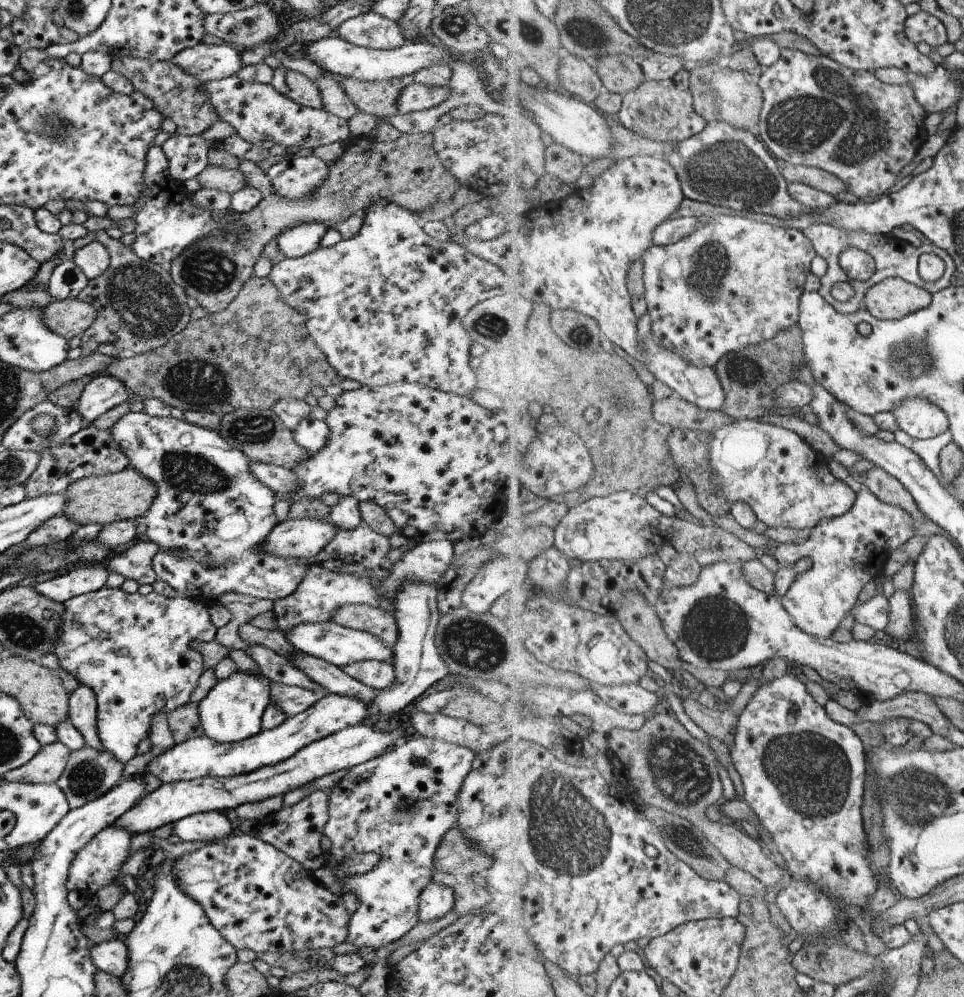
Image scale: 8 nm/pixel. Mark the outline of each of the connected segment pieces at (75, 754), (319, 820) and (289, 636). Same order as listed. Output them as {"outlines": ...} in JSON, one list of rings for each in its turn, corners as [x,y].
{"outlines":[[[[85,744],[79,750],[70,751],[66,765],[55,783],[65,796],[69,809],[74,809],[113,788],[119,782],[122,770],[122,762],[112,752],[105,749],[100,751]]],[[[315,789],[308,796],[291,806],[283,806],[278,811],[274,812],[267,818],[257,820],[256,833],[251,832],[255,838],[262,840],[264,843],[270,844],[273,848],[284,852],[291,860],[296,860],[306,871],[310,873],[325,866],[326,862],[323,860],[325,853],[319,847],[319,840],[321,840],[322,828],[327,820],[327,803],[329,796],[328,789]]],[[[331,621],[298,624],[285,631],[284,637],[300,653],[316,656],[339,668],[357,661],[378,660],[390,663],[392,659],[392,649],[386,647],[377,637],[339,626]]]]}

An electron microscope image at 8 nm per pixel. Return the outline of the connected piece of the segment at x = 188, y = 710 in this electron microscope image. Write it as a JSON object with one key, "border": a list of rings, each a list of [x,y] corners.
{"border":[[[187,703],[166,714],[166,721],[174,744],[203,735],[198,719],[198,703]]]}

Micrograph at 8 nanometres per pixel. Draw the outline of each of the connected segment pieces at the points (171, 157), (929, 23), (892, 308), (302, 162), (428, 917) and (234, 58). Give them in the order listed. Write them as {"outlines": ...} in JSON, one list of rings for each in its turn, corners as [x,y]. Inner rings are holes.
{"outlines":[[[[170,135],[160,146],[167,159],[167,172],[175,182],[182,183],[196,176],[208,164],[211,146],[198,135]]],[[[921,10],[914,15],[909,15],[906,20],[906,33],[917,44],[926,42],[929,46],[934,47],[947,42],[945,24],[939,18]]],[[[901,277],[885,279],[865,295],[864,306],[879,320],[904,319],[931,306],[933,294]]],[[[311,154],[292,156],[271,165],[264,173],[269,179],[271,193],[286,199],[305,199],[328,176],[328,164]]],[[[429,881],[418,896],[418,920],[429,922],[452,910],[454,896],[451,887]]],[[[199,41],[196,45],[177,52],[170,61],[185,74],[206,83],[235,74],[241,68],[240,54],[240,49],[223,42],[205,45]]]]}

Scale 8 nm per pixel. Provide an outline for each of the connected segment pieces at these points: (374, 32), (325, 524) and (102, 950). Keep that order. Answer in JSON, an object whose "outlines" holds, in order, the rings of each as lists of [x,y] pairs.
{"outlines":[[[[373,11],[344,20],[334,34],[366,49],[391,50],[405,43],[398,24]]],[[[285,519],[268,532],[260,548],[272,557],[307,561],[333,538],[336,530],[327,519]]],[[[116,937],[93,944],[88,950],[88,956],[97,971],[115,975],[117,978],[126,969],[127,949],[125,943]]]]}

